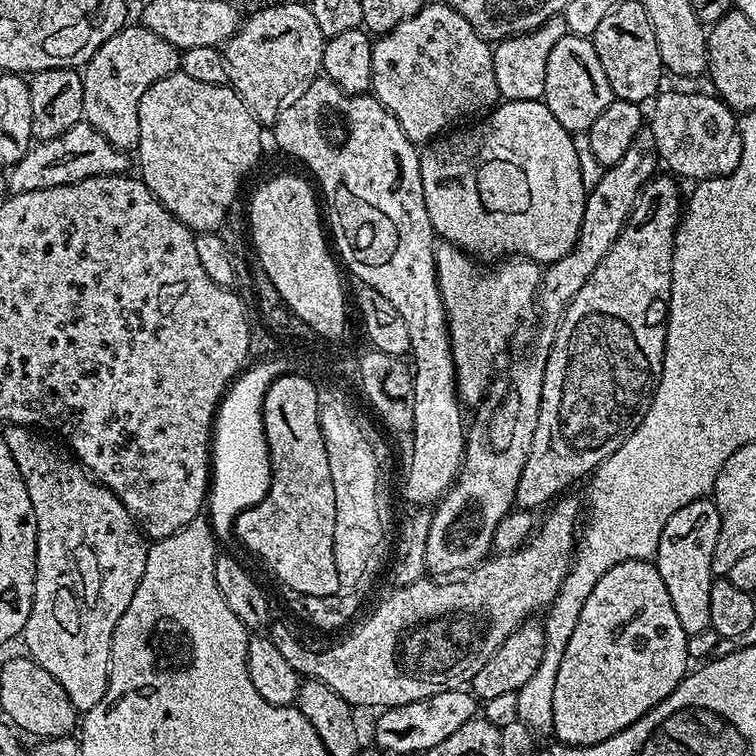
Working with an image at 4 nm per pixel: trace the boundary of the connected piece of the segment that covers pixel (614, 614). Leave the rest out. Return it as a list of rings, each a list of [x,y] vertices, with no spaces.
[[[627,560],[618,566],[614,566],[594,586],[590,598],[586,598],[586,606],[582,606],[582,615],[578,618],[578,626],[574,626],[574,634],[566,646],[566,655],[562,657],[562,666],[558,670],[558,679],[554,685],[554,726],[552,731],[555,739],[562,744],[574,746],[590,746],[626,730],[638,718],[642,718],[654,706],[658,706],[675,688],[684,681],[689,671],[688,644],[690,637],[682,630],[682,622],[678,622],[678,614],[674,614],[674,602],[670,602],[670,594],[666,591],[666,582],[658,574],[655,563],[646,560]]]

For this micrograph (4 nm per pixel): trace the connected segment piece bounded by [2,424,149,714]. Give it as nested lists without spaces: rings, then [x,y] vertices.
[[[10,424],[3,429],[2,435],[6,438],[6,446],[10,446],[10,458],[14,458],[14,466],[18,466],[18,474],[22,474],[22,482],[26,482],[26,494],[30,494],[30,502],[34,506],[34,518],[36,519],[36,585],[34,586],[34,598],[32,599],[32,609],[30,610],[30,618],[26,622],[22,633],[22,641],[26,647],[27,655],[32,657],[32,661],[38,666],[42,666],[42,670],[46,670],[46,674],[50,674],[50,678],[54,678],[58,682],[58,686],[62,686],[62,690],[66,690],[66,694],[70,698],[70,702],[75,706],[77,713],[83,714],[91,710],[98,702],[102,702],[102,694],[106,694],[106,686],[108,685],[108,670],[112,659],[112,639],[114,638],[114,626],[118,622],[118,618],[122,618],[122,614],[126,614],[126,606],[130,606],[130,598],[134,598],[134,590],[138,590],[138,582],[142,582],[142,574],[146,570],[146,558],[148,557],[149,541],[143,532],[140,531],[139,524],[132,519],[132,515],[126,510],[126,506],[119,498],[115,496],[103,484],[97,484],[87,472],[84,471],[80,461],[73,458],[59,443],[51,444],[47,440],[47,435],[41,434],[39,431],[24,427],[23,424]]]

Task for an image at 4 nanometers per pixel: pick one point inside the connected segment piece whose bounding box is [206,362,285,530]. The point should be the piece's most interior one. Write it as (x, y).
(240, 470)

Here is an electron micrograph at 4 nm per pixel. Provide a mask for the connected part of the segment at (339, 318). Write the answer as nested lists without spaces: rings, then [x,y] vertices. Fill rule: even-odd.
[[[300,176],[270,177],[265,184],[257,186],[252,201],[246,205],[246,217],[255,259],[262,266],[262,270],[270,274],[274,286],[278,286],[278,294],[282,294],[286,306],[290,306],[290,310],[294,310],[294,314],[298,314],[298,318],[302,318],[302,322],[306,322],[306,326],[310,326],[313,333],[319,337],[323,332],[329,334],[341,332],[344,313],[350,310],[350,303],[344,297],[344,284],[340,281],[341,269],[338,267],[337,257],[330,247],[330,240],[322,223],[321,205],[320,208],[316,205],[317,189],[309,184]]]

